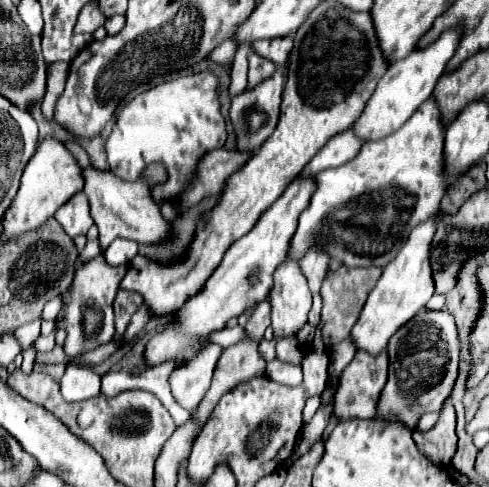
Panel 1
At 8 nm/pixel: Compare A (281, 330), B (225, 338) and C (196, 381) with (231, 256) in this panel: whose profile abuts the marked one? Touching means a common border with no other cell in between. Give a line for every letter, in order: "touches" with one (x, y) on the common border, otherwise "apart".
A: touches (272, 277)
B: touches (215, 330)
C: touches (195, 355)

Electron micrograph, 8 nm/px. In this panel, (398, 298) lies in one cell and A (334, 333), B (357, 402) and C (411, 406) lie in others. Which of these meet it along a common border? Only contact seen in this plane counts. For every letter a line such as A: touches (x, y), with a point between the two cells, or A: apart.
A: touches (365, 301)
B: touches (369, 353)
C: touches (400, 327)

